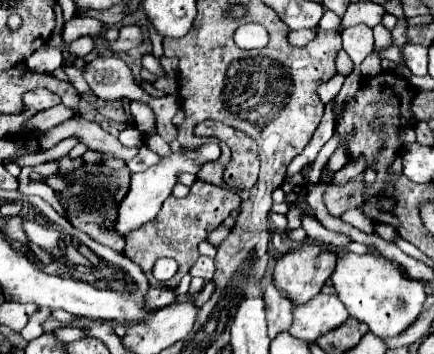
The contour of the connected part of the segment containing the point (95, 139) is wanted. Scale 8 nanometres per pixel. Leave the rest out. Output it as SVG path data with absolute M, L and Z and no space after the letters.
M74 117L66 123L56 125L54 129L48 129L46 133L38 135L38 143L42 149L50 149L56 143L60 143L62 139L68 137L76 137L80 143L84 143L88 149L96 149L102 153L110 153L114 157L120 157L124 161L130 161L138 149L136 147L124 147L114 135L110 135L108 131L104 131L98 123L86 121L82 117Z

